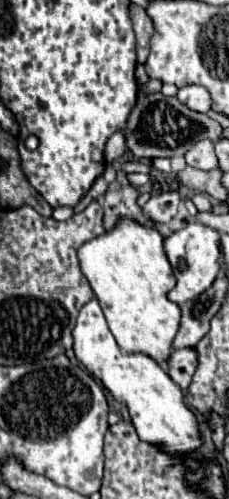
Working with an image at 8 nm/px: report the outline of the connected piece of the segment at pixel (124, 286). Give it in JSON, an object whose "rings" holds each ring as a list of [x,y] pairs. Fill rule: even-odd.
{"rings":[[[118,219],[110,231],[86,241],[78,249],[80,269],[100,301],[120,349],[124,353],[146,353],[158,363],[170,357],[172,339],[180,327],[180,307],[166,297],[176,285],[176,277],[172,275],[162,241],[164,237],[154,225]]]}

